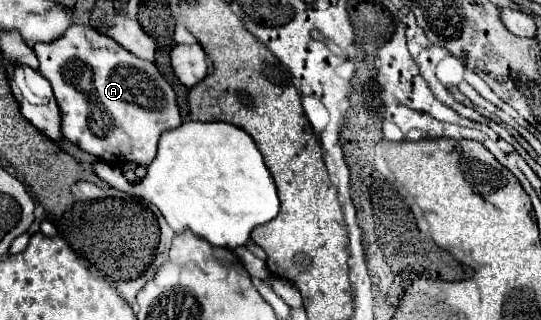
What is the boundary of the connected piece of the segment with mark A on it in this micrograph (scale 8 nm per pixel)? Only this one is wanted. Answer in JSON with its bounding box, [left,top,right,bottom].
[34,24,182,166]

